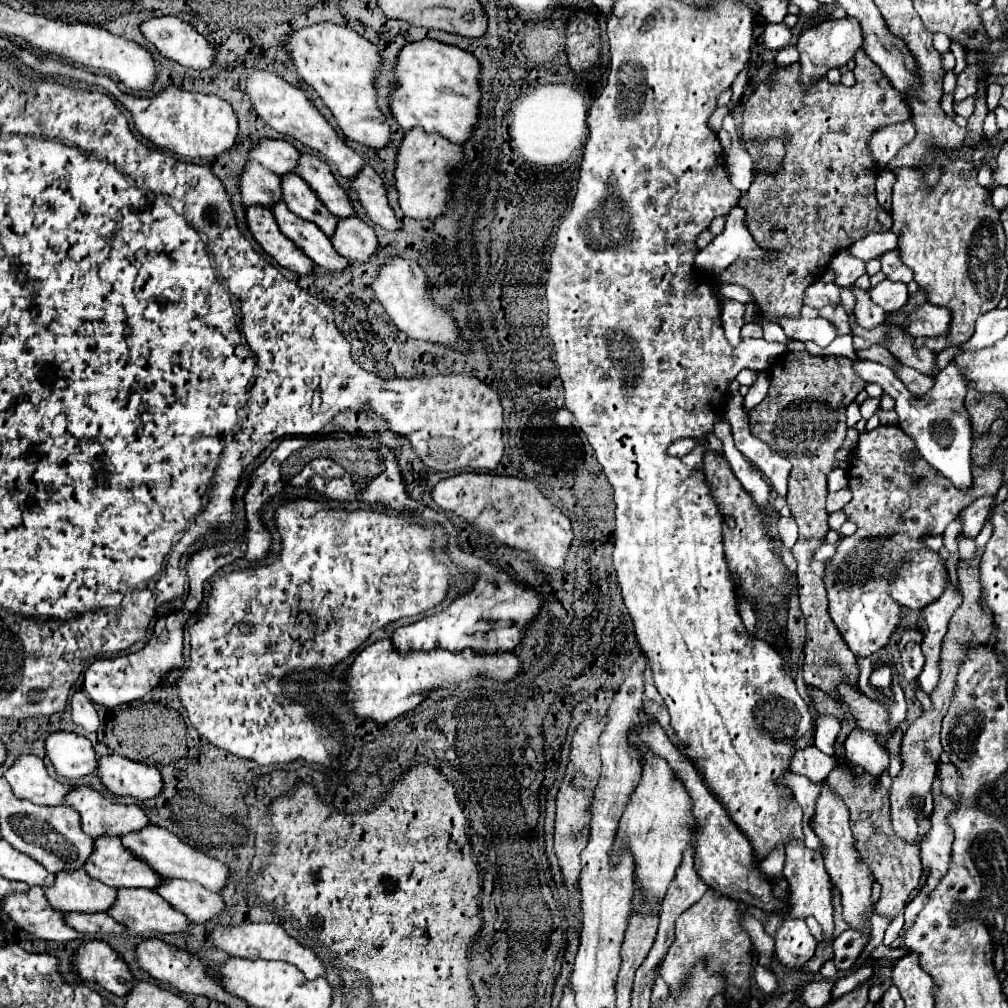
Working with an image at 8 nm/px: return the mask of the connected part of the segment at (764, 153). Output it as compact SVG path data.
M769 139L761 145L747 143L747 151L753 157L753 167L763 169L763 171L777 171L781 167L783 153L785 153L781 141L773 141L773 139Z

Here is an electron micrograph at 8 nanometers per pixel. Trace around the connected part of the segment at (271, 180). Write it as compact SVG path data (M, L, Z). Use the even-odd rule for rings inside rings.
M247 159L245 169L239 175L239 189L245 205L271 207L281 199L281 179L259 165L255 159Z

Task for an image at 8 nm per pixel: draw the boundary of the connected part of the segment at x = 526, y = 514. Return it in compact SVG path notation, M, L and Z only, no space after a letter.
M457 473L439 481L433 487L431 497L445 513L451 511L457 517L465 517L481 535L489 535L511 549L527 551L541 565L553 569L563 567L573 541L571 523L559 507L553 507L549 499L543 497L535 483L493 473Z

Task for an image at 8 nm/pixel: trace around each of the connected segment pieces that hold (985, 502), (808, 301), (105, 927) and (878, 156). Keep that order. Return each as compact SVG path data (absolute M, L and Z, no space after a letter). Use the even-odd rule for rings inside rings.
M983 497L973 501L973 505L969 505L967 509L963 509L959 513L959 521L961 521L961 533L957 535L957 541L963 537L975 539L981 531L981 527L985 525L985 517L989 515L989 505L993 505L991 497Z
M817 281L805 291L805 305L821 309L823 305L829 305L829 303L839 303L839 287L837 285L827 285L823 281Z
M63 913L65 923L69 923L79 933L123 933L125 927L111 919L107 913Z
M913 121L907 123L893 123L893 125L885 125L881 129L877 129L871 137L869 137L869 151L873 155L873 161L883 167L887 161L891 161L897 151L911 143L915 137L915 125Z

